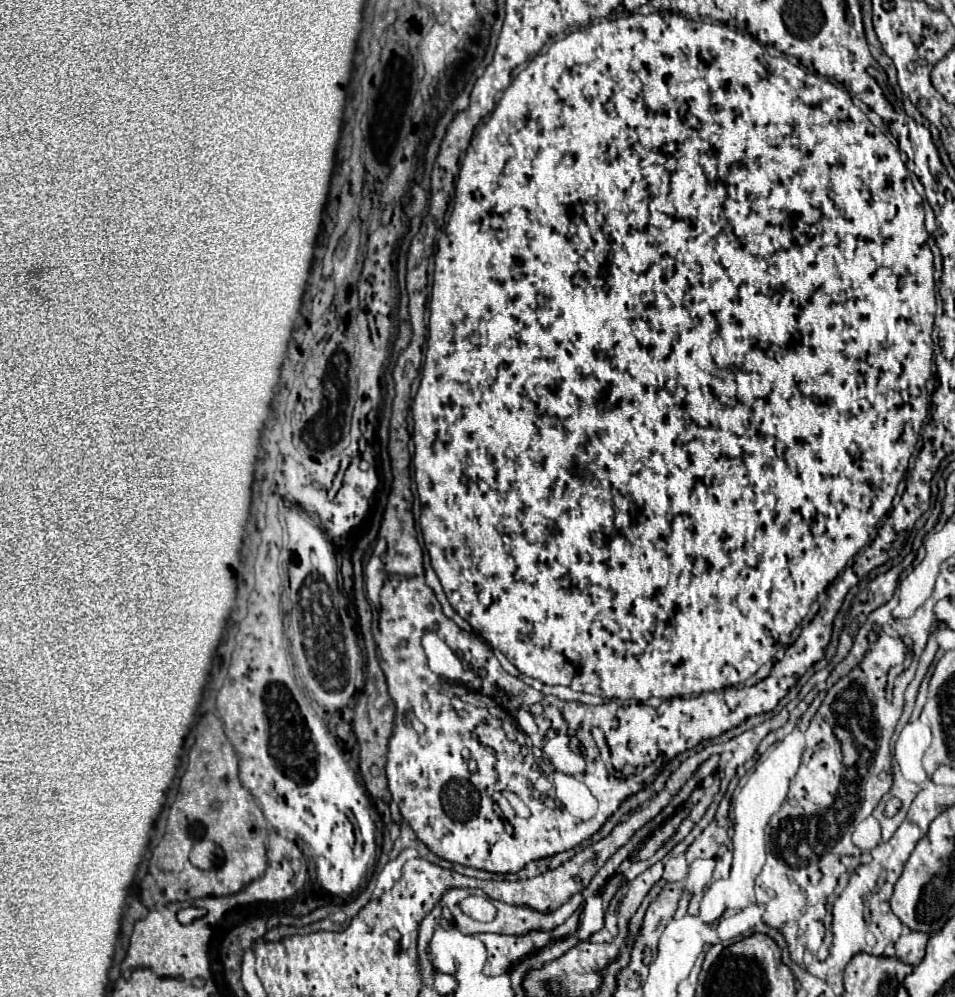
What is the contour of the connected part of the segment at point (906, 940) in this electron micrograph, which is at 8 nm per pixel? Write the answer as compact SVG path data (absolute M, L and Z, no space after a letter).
M905 931L895 943L895 957L903 963L917 965L925 957L925 945L929 941L929 933L921 931Z

